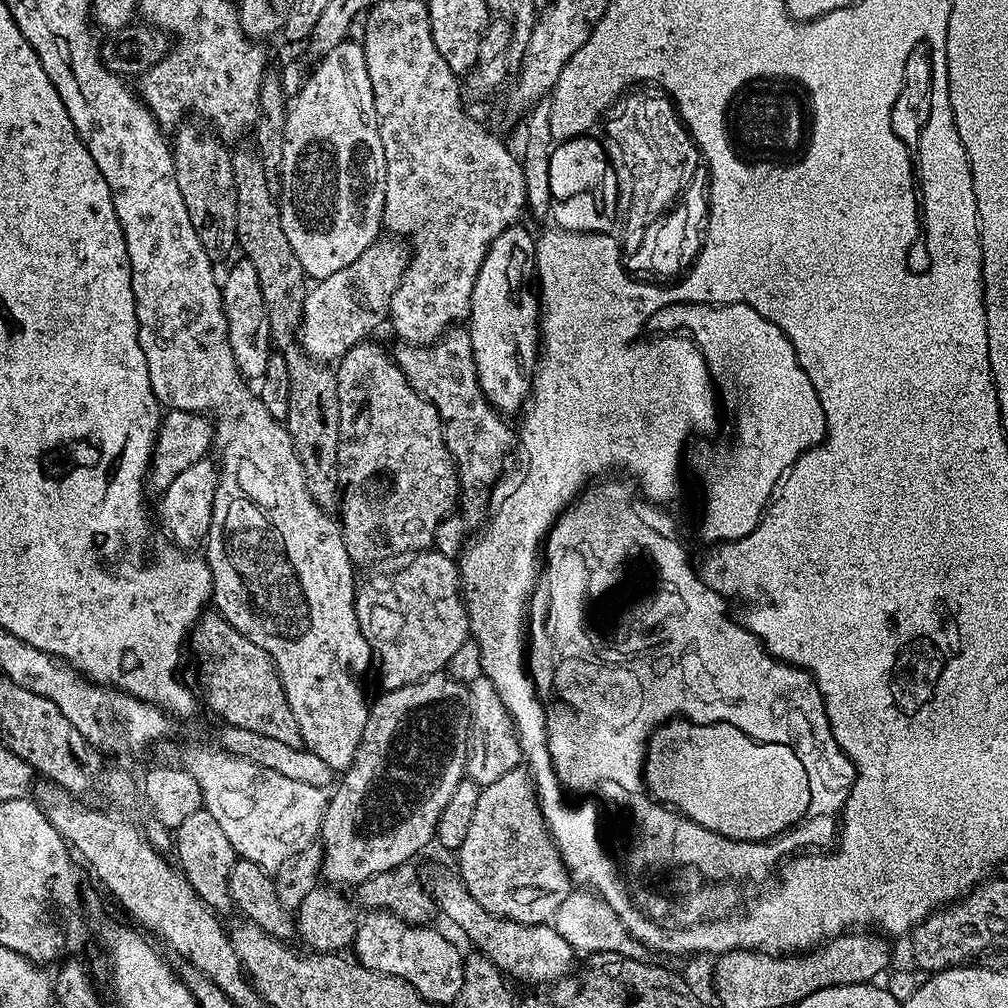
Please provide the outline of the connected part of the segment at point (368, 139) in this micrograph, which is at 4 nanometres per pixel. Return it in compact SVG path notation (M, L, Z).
M345 38L319 57L317 64L320 65L313 70L312 77L301 83L293 95L297 96L287 105L278 185L282 230L286 230L286 238L294 246L294 254L298 254L298 262L302 262L305 277L316 282L350 265L381 235L386 186L386 154L376 124L363 43L355 44L352 38Z

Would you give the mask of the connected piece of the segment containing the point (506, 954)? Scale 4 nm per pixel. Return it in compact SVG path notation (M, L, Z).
M432 868L426 878L426 889L441 913L444 912L476 943L475 947L500 967L513 981L526 980L530 984L545 984L561 980L573 971L572 956L574 949L562 934L558 934L551 923L519 924L513 920L505 920L503 916L494 916L486 911L478 902L474 902L474 894L466 890L459 871L452 868Z

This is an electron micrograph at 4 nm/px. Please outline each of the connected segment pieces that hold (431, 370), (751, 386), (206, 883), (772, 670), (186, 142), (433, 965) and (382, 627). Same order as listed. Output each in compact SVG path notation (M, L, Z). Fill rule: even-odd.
M453 326L428 344L404 342L399 346L394 352L397 366L406 374L408 384L423 394L440 415L444 441L456 462L462 504L468 508L482 507L488 479L492 472L503 470L504 459L514 448L514 432L500 421L503 420L501 413L493 408L480 388L467 327Z
M739 302L672 304L672 324L688 324L688 328L692 328L696 336L700 336L700 344L704 344L704 352L708 352L708 360L712 360L712 372L720 376L720 384L728 388L728 396L732 396L732 400L740 404L740 436L736 436L736 448L728 448L728 452L716 452L716 464L712 464L712 472L708 472L708 528L712 528L712 532L748 532L748 528L756 524L756 516L760 516L760 504L764 504L764 496L772 492L772 480L780 476L780 468L784 468L784 464L792 464L793 460L803 456L806 450L823 445L824 437L829 433L829 413L825 409L824 401L818 398L816 384L810 382L808 370L800 365L800 357L792 343L786 338L783 328L779 328L775 320L762 318L762 314L754 310L752 305Z
M204 809L190 814L190 817L182 822L182 826L174 830L175 852L180 870L200 900L216 912L231 909L233 903L229 893L229 876L238 857L233 846L230 845L230 840L226 837L225 830L215 821L214 814Z
M604 484L604 488L592 488L580 504L569 504L563 512L560 513L556 523L548 529L546 543L542 548L542 571L534 585L534 591L530 596L530 607L526 612L527 628L526 632L530 639L526 644L526 668L536 685L536 692L544 692L544 700L548 700L548 720L544 724L546 732L552 732L552 756L556 756L556 764L560 764L560 776L568 780L568 784L584 784L584 788L604 788L608 796L628 796L628 800L640 800L640 792L632 796L632 788L636 784L628 784L624 776L636 776L636 768L640 768L640 740L648 736L648 728L652 724L660 724L664 716L672 716L672 712L688 712L692 720L696 720L696 728L700 728L700 720L724 720L724 728L732 727L732 731L748 732L748 736L764 736L764 740L784 740L784 744L792 744L796 748L798 762L802 762L803 768L808 768L808 776L812 776L812 816L792 832L792 836L784 836L780 844L768 844L768 848L760 848L764 856L764 864L756 868L760 876L764 876L764 868L780 856L780 852L788 852L792 844L800 844L800 840L824 840L837 838L838 836L838 817L841 812L838 811L836 804L840 804L840 796L844 796L844 788L848 788L848 780L852 780L852 768L848 768L848 760L836 752L836 744L828 740L828 724L824 724L824 708L820 708L820 696L816 696L816 688L812 688L812 680L808 676L800 676L800 672L792 672L792 668L780 668L780 664L772 664L764 652L760 652L760 644L748 636L748 632L740 632L740 628L732 628L728 620L724 620L724 608L720 608L720 600L688 572L688 564L684 564L684 552L676 548L676 540L672 540L672 532L668 532L668 520L664 516L656 516L652 508L644 508L628 488L620 488L620 484ZM604 768L608 768L608 776L612 780L620 780L620 784L604 784L600 776L604 776ZM592 772L596 780L584 780L584 776Z
M181 123L175 129L176 137L171 137L170 140L178 190L182 190L186 214L190 214L190 226L194 226L198 242L202 242L206 254L212 257L213 261L220 262L231 248L237 247L236 187L232 152L215 131L188 123Z
M372 910L367 915L364 921L356 924L354 956L358 963L364 968L410 982L410 986L414 986L414 990L418 990L418 994L422 994L422 998L434 1006L455 1005L462 990L462 952L442 933L435 932L435 927L409 924L389 911Z
M420 550L415 553L416 556L409 562L405 568L397 570L393 576L376 576L373 580L368 580L365 584L361 583L356 589L356 617L360 623L362 634L366 642L372 647L375 667L380 667L380 688L387 690L389 688L401 688L403 684L412 684L415 680L421 680L431 674L439 673L456 655L460 652L460 647L470 640L470 625L468 622L468 609L464 606L462 599L462 585L460 582L460 570L457 561L439 550Z

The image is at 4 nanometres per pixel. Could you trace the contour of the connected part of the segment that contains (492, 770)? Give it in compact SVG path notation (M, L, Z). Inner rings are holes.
M477 675L472 684L472 729L467 729L466 776L478 785L496 782L502 774L521 763L522 753L516 735L516 725L506 710L498 690L487 676Z

